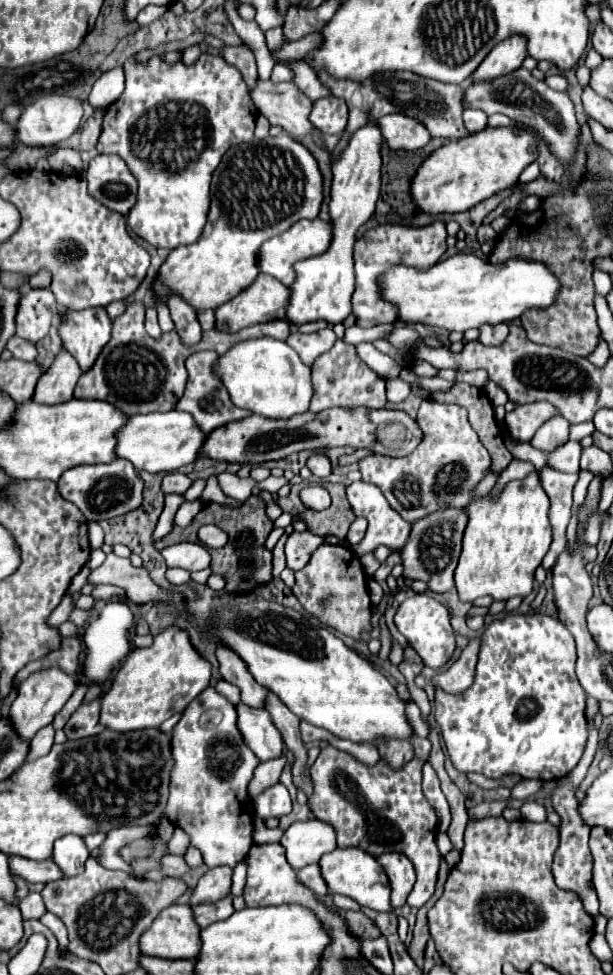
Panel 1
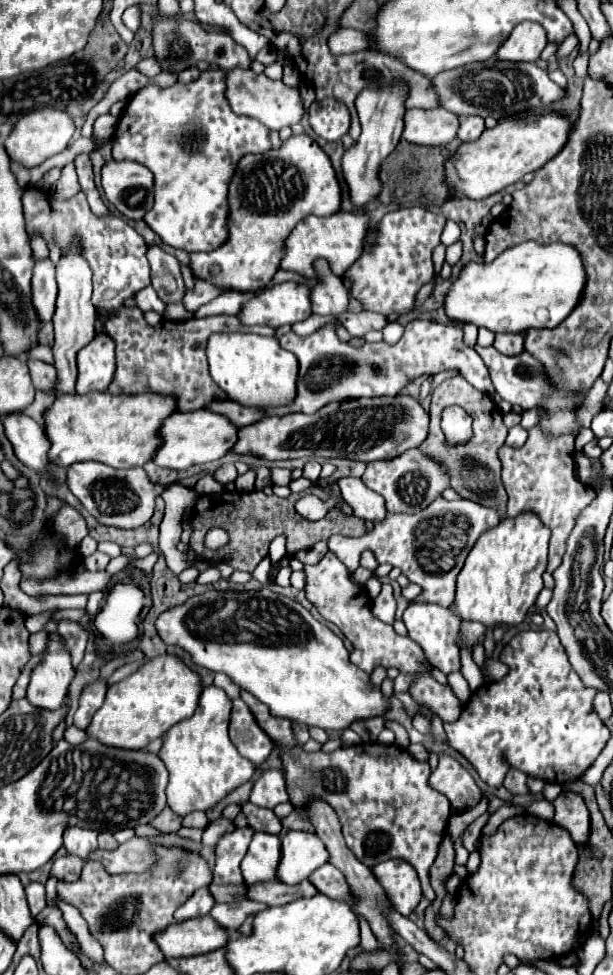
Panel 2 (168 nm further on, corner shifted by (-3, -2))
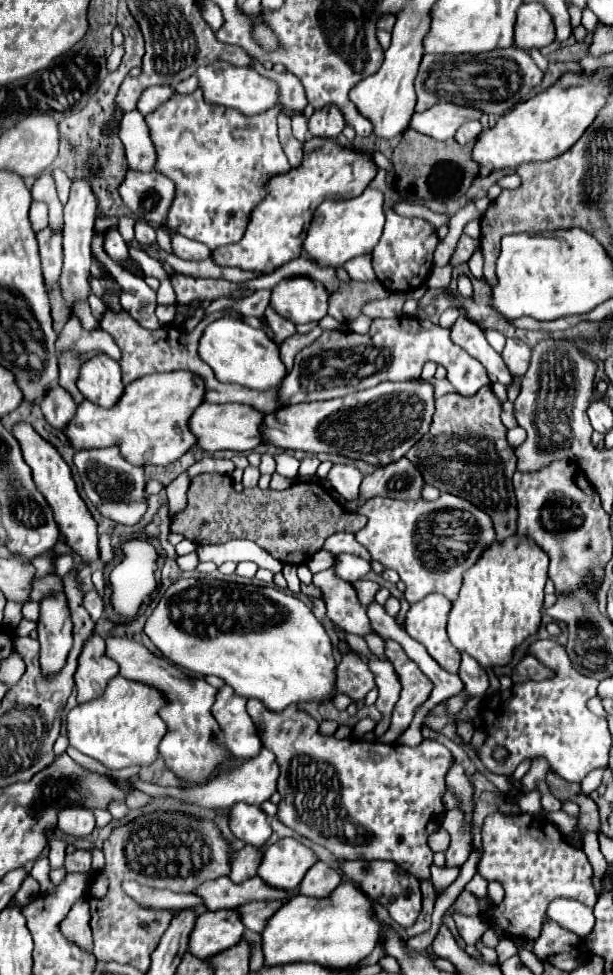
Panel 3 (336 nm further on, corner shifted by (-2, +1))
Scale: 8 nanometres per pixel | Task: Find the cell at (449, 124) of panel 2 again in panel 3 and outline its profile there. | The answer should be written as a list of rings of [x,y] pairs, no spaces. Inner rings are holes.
[[[436,103],[424,113],[414,113],[410,127],[422,135],[428,135],[438,141],[452,139],[460,125],[472,119],[480,119],[482,111],[474,107],[462,107],[454,103]]]

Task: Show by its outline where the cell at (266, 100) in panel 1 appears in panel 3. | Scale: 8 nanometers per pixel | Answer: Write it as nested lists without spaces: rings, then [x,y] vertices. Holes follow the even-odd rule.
[[[216,61],[210,65],[198,67],[196,77],[198,77],[198,89],[202,89],[204,99],[210,105],[230,107],[244,115],[258,115],[258,113],[264,113],[270,107],[278,105],[278,85],[274,81],[258,75],[250,67],[236,67],[226,61]]]

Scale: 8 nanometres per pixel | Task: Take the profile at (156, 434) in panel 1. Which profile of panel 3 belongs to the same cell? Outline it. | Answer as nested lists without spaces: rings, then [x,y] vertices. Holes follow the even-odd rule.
[[[202,403],[190,419],[190,429],[198,437],[196,445],[206,451],[232,449],[232,451],[244,453],[244,451],[252,451],[264,443],[262,429],[260,429],[264,417],[266,417],[266,413],[262,413],[250,405],[242,405],[242,403],[226,403],[226,405]]]

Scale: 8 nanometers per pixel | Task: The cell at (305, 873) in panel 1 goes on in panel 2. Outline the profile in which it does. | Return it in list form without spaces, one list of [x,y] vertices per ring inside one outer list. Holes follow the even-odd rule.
[[[303,880],[295,886],[287,886],[285,882],[267,882],[267,884],[255,884],[249,886],[249,898],[255,902],[263,902],[267,906],[283,906],[299,898],[311,898],[317,894],[315,886],[311,886],[309,880]]]

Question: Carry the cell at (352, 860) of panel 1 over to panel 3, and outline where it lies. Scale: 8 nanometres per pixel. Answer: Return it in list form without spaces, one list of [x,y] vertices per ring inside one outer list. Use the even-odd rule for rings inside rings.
[[[318,861],[314,867],[310,867],[310,871],[304,875],[302,883],[300,883],[300,893],[302,895],[310,895],[310,897],[326,897],[330,895],[330,891],[334,891],[334,887],[338,887],[342,881],[342,877],[338,875],[336,869],[332,869],[328,863]]]

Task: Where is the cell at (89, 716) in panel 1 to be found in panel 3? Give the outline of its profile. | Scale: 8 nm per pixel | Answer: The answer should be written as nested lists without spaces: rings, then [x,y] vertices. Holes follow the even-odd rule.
[[[92,631],[90,639],[82,647],[82,655],[78,659],[78,669],[74,673],[78,703],[86,703],[104,693],[110,677],[118,675],[118,665],[106,657],[104,639]]]

